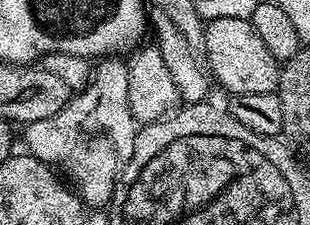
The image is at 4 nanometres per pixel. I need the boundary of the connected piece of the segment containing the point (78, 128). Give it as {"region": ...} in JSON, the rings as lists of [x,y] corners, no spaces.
{"region":[[[112,57],[101,58],[97,62],[100,63],[97,67],[95,64],[94,78],[88,86],[82,91],[75,92],[69,98],[68,104],[58,113],[54,113],[54,117],[34,121],[23,128],[24,143],[28,146],[25,147],[27,154],[63,173],[81,199],[86,200],[91,207],[99,208],[111,204],[120,170],[126,166],[134,153],[134,141],[138,130],[136,119],[130,113],[130,105],[124,107],[124,101],[128,98],[124,93],[124,77],[128,74],[128,64],[123,58],[110,58]]]}

